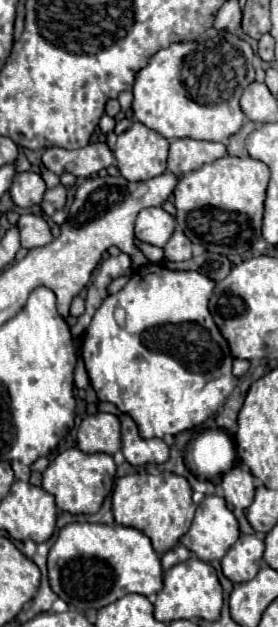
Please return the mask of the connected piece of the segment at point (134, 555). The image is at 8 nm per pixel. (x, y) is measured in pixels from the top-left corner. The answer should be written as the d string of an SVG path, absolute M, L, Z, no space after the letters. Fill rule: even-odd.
M89 522L67 524L61 528L57 542L49 550L47 566L49 566L49 582L53 592L77 610L87 610L87 608L99 610L123 598L125 594L135 592L135 594L151 596L163 588L163 568L157 552L151 546L151 540L143 532L129 526L109 526L109 524L89 524Z

